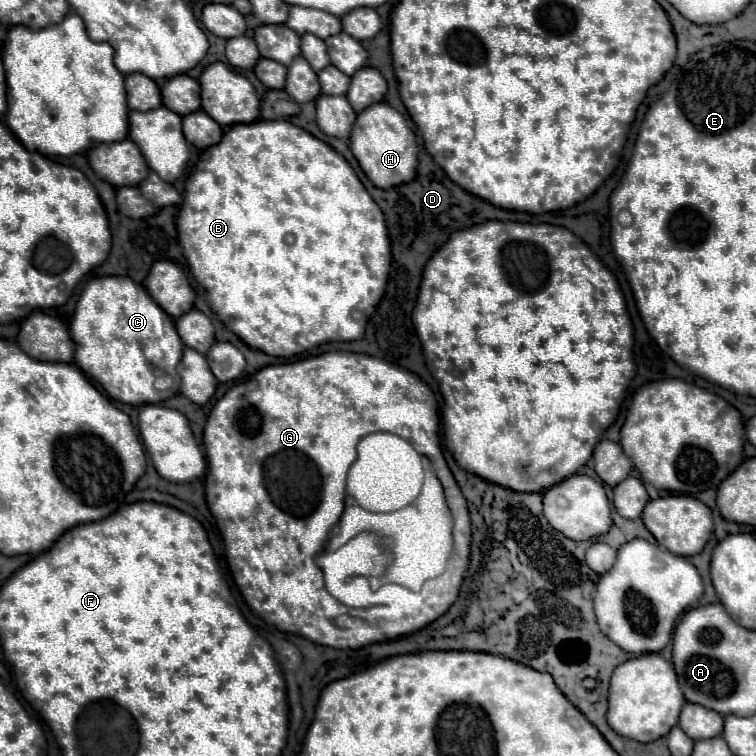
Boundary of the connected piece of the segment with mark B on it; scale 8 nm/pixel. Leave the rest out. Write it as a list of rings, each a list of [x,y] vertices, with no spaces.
[[[255,121],[249,125],[233,125],[221,139],[221,143],[205,149],[199,157],[199,163],[193,175],[187,179],[182,193],[183,201],[177,216],[177,232],[180,244],[185,251],[191,273],[201,287],[205,289],[209,307],[233,331],[243,339],[251,349],[263,351],[275,357],[291,357],[311,347],[329,341],[353,341],[365,335],[367,321],[375,313],[377,303],[381,301],[391,269],[391,247],[385,227],[385,217],[371,195],[365,191],[363,183],[351,169],[351,165],[339,155],[333,147],[319,141],[305,129],[291,125],[289,121]]]

